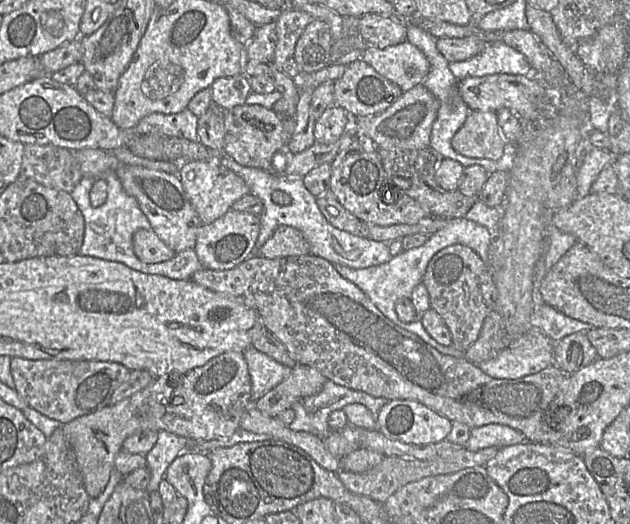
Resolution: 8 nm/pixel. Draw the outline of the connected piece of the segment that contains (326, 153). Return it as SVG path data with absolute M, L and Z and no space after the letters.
M348 130L347 132L345 132L339 140L337 140L334 143L319 143L319 142L314 142L309 148L307 148L306 150L295 154L295 155L290 155L288 157L288 162L286 164L286 167L284 169L284 173L280 173L280 174L285 174L285 175L298 175L300 177L304 177L309 171L311 171L312 169L324 164L324 163L332 163L334 161L334 159L337 157L337 155L344 149L346 149L347 147L349 147L353 141L353 137L355 136L355 131L351 131Z

